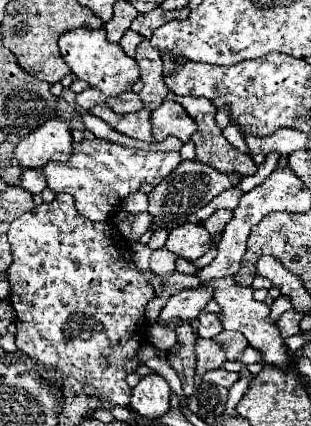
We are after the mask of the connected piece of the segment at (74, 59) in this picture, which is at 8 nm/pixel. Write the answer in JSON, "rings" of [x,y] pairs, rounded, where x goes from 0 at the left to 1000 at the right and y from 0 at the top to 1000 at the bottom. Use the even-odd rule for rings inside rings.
{"rings":[[[338,66],[286,70],[222,70],[190,89],[190,117],[203,141],[222,150],[235,174],[254,188],[286,192],[286,202],[325,211],[338,225],[383,225],[389,216],[421,211],[421,202],[447,188],[447,155],[428,136],[415,136],[383,103],[357,103],[338,85]]]}

